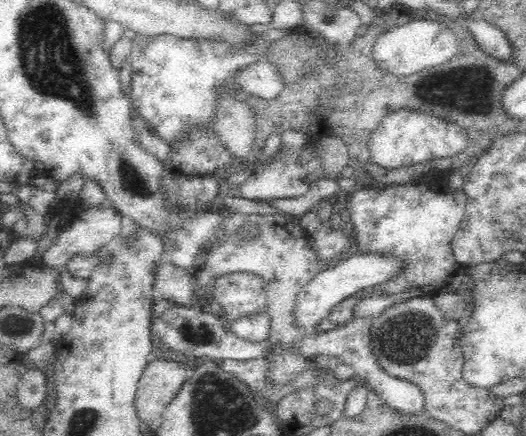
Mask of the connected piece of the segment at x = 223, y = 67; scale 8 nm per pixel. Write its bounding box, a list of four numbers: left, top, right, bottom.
[130,33,260,142]

